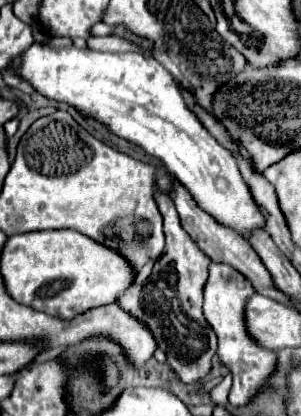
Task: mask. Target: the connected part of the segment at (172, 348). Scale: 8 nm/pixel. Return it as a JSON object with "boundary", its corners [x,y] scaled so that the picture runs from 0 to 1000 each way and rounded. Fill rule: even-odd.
{"boundary":[[[525,445],[512,459],[512,478],[545,526],[545,608],[512,632],[492,675],[432,690],[432,700],[412,700],[412,709],[399,709],[392,719],[392,733],[498,786],[525,820],[525,839],[551,849],[558,873],[585,887],[591,906],[611,921],[664,921],[698,892],[698,868],[718,849],[718,805],[684,776],[674,752],[674,702],[691,671],[698,623],[664,603],[664,594],[651,594],[651,584],[638,584],[638,570],[618,565],[611,546],[598,546],[598,522],[578,502],[571,478],[538,464]]]}

